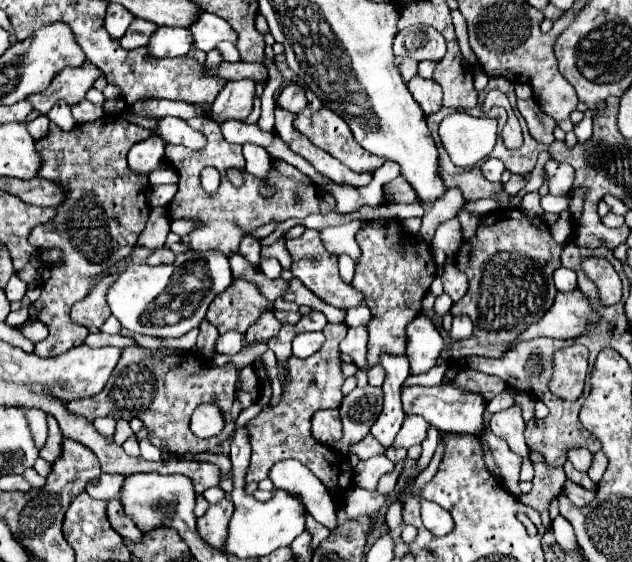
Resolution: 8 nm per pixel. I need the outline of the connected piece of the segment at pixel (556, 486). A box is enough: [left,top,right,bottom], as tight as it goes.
[518,450,567,530]

